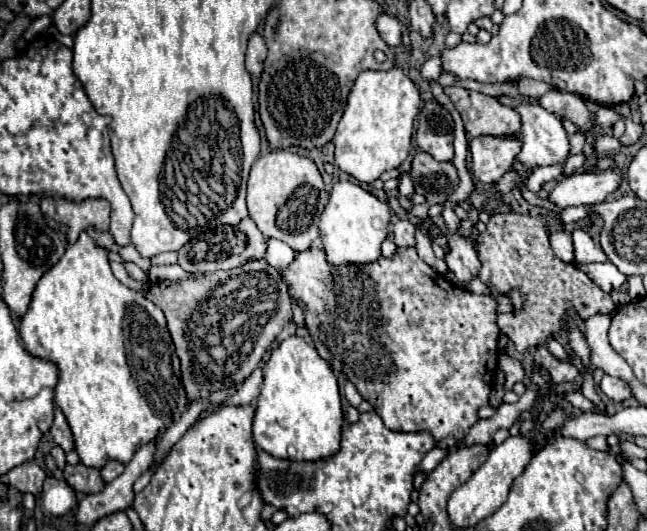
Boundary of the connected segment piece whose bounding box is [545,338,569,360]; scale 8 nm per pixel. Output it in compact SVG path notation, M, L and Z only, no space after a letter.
M549 338L549 340L545 340L545 348L553 354L553 356L557 356L559 360L569 360L569 354L565 352L565 348L559 344L559 342L555 342L553 338Z

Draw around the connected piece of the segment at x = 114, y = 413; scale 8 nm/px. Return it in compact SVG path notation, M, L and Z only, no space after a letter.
M81 234L79 240L75 244L69 244L63 258L49 270L43 274L43 278L37 282L35 286L35 292L33 292L33 300L29 304L29 310L27 314L21 318L21 328L19 328L19 334L23 338L23 346L25 350L35 356L35 358L41 358L41 360L47 360L47 362L53 362L57 366L57 374L59 374L59 380L57 380L57 386L55 386L55 404L63 410L65 418L67 418L67 424L73 432L73 442L75 442L75 452L79 454L81 458L81 464L89 466L89 468L97 468L101 470L107 462L111 460L117 460L121 464L129 464L129 460L133 458L133 454L137 452L137 448L141 444L149 444L153 442L165 428L167 424L173 424L181 418L181 414L187 410L187 404L189 404L189 398L185 396L185 386L179 382L181 380L181 364L177 360L177 352L175 352L175 346L173 346L173 340L169 336L169 330L167 330L167 324L165 324L165 316L163 312L153 304L149 302L141 292L135 292L127 286L123 286L111 272L109 268L109 260L107 260L107 250L105 248L99 248L95 244L95 240L89 236L89 234Z

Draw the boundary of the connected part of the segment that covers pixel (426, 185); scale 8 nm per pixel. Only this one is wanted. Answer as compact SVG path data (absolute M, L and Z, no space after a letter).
M417 152L411 162L411 180L417 194L427 198L427 204L445 202L457 188L459 178L451 162L437 162L427 152Z

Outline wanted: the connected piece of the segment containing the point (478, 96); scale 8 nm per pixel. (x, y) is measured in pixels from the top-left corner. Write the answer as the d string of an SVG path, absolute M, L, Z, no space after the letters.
M445 86L443 90L459 110L463 126L471 138L479 134L519 136L521 132L519 114L513 108L501 104L497 98L461 86Z

